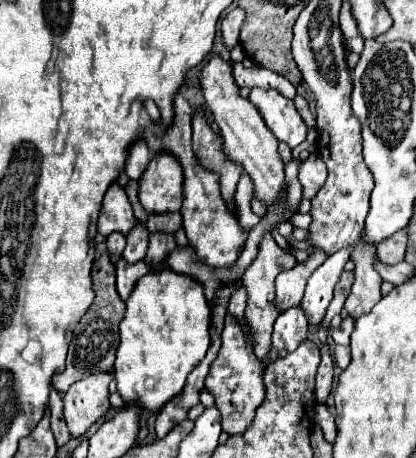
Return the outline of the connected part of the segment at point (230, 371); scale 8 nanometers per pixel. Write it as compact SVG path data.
M226 313L224 329L222 329L222 347L210 367L210 375L206 377L206 389L216 399L216 407L222 413L222 429L228 435L244 433L250 427L250 423L254 421L254 413L260 407L260 403L264 401L262 369L266 369L266 365L254 357L252 347L244 337L244 331L242 331L238 319L230 317L230 313Z

